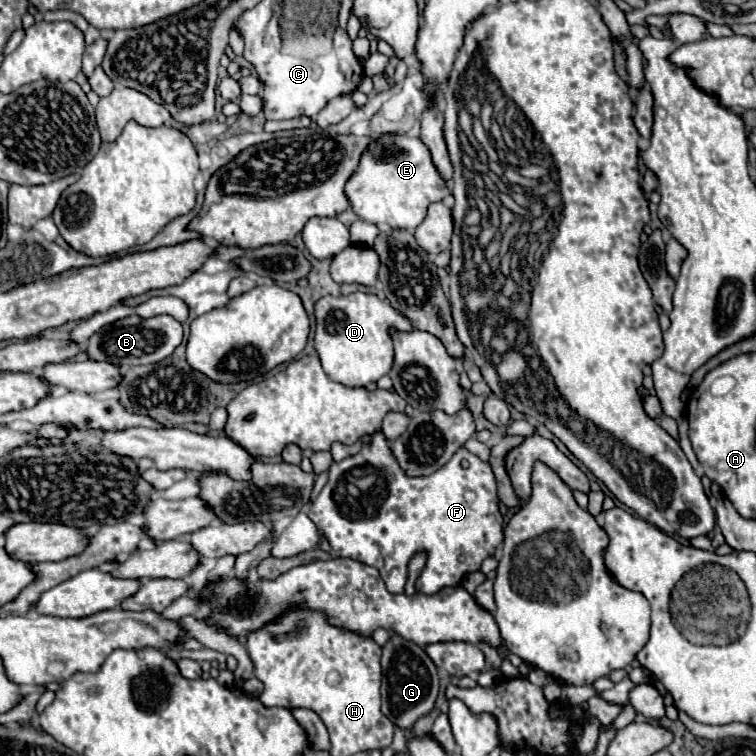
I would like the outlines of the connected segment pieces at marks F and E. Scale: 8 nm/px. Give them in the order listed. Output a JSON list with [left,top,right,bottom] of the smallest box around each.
[[309,432,503,594],[345,134,449,232]]

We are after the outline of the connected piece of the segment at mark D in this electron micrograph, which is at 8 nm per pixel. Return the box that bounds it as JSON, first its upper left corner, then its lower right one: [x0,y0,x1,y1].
[315,292,413,388]

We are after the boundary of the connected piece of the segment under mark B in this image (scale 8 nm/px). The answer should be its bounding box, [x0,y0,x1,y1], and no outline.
[87,316,183,366]

